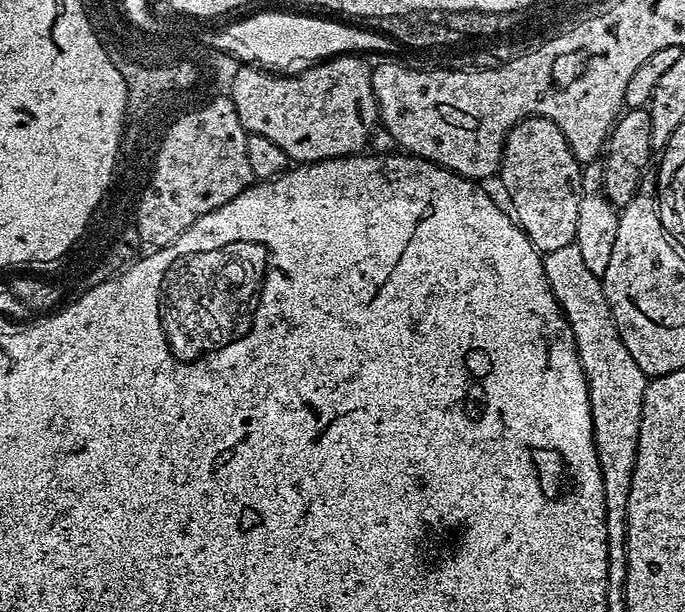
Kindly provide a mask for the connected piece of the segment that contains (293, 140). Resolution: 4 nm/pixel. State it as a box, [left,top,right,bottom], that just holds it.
[232,54,378,164]

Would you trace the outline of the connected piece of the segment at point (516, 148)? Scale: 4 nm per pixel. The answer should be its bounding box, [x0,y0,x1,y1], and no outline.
[498,116,582,254]

